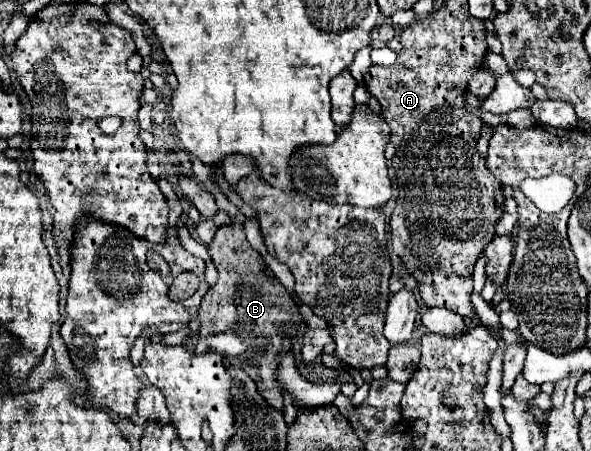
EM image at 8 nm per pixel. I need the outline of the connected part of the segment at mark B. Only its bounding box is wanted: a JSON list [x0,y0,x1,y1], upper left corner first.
[196,221,308,409]

